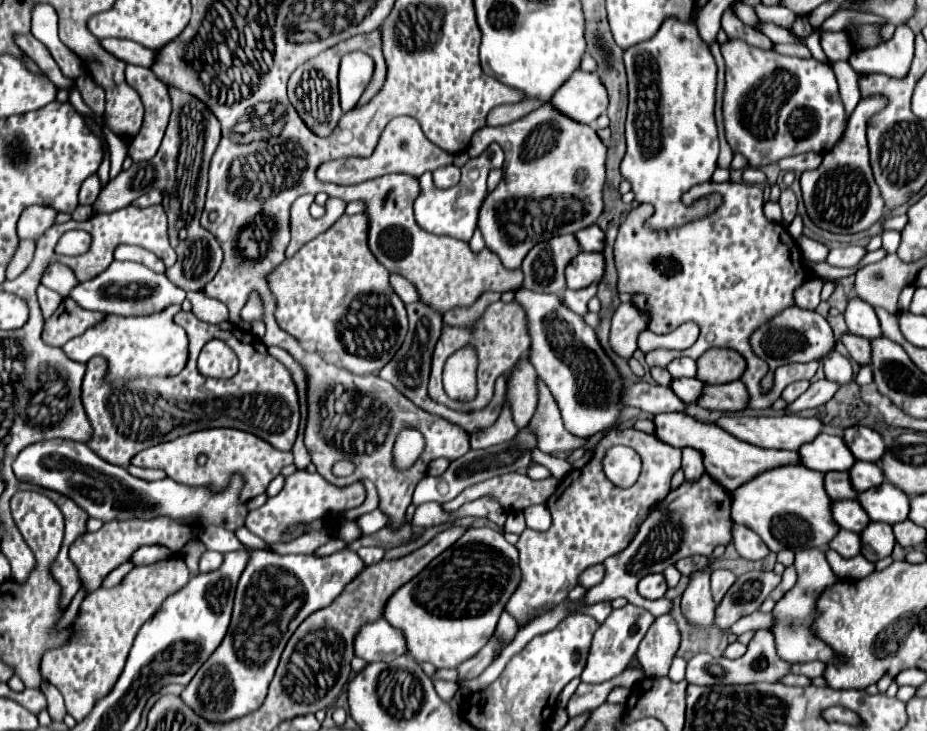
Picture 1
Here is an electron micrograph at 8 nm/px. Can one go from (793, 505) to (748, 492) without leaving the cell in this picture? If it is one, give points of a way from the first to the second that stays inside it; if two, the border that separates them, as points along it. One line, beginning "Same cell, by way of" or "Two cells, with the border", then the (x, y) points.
Same cell, by way of (771, 500)

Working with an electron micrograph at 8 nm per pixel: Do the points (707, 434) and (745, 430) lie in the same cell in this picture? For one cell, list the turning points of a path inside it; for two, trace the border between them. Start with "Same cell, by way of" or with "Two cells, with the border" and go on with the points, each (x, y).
Two cells, with the border (715, 424), (745, 443), (750, 443), (763, 449), (797, 452)

